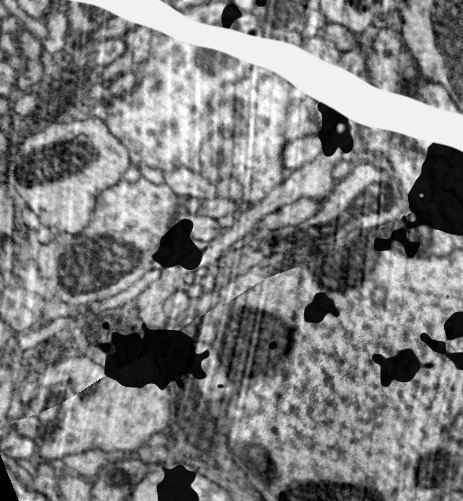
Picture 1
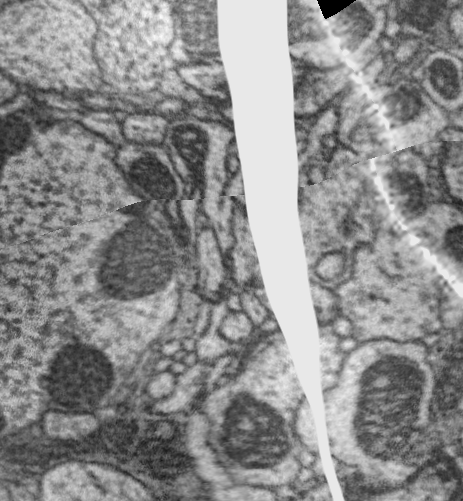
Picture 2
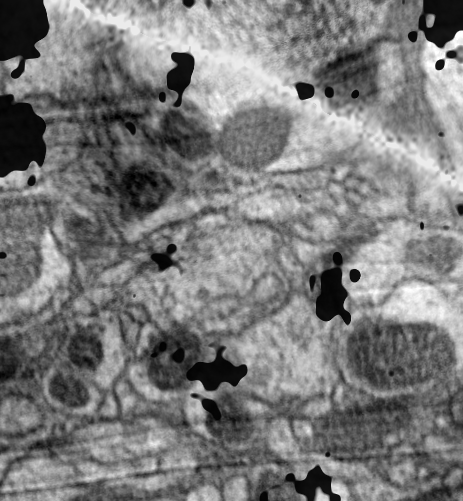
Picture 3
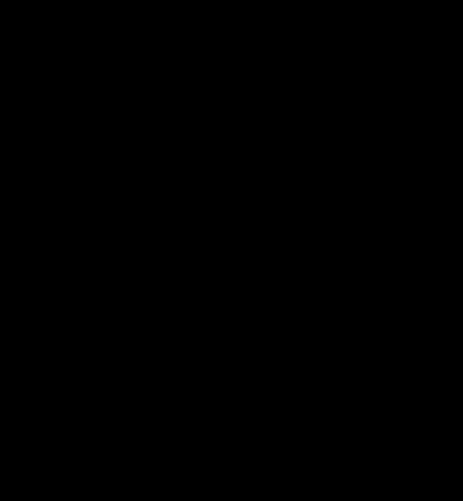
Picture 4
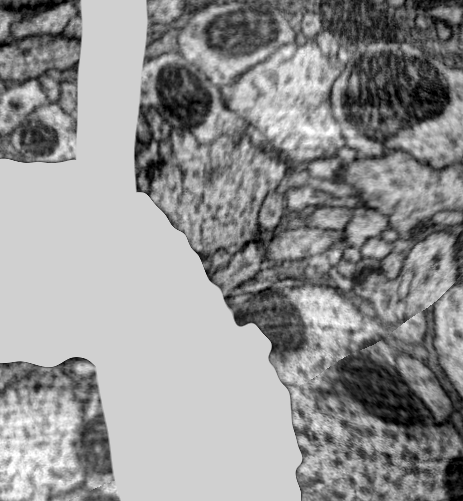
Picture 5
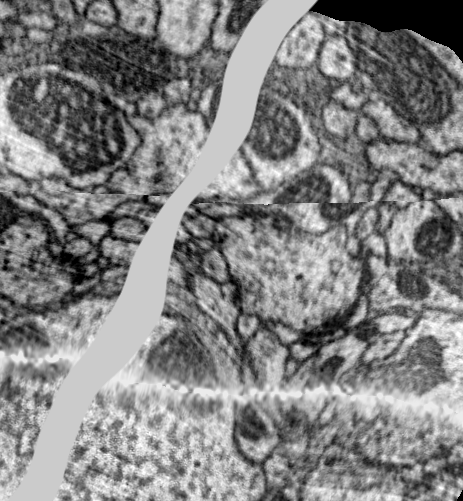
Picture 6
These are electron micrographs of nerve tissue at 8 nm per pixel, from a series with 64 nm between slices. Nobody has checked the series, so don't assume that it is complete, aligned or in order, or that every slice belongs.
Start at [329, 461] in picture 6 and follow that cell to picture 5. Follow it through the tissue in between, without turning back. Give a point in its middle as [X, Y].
[25, 454]

